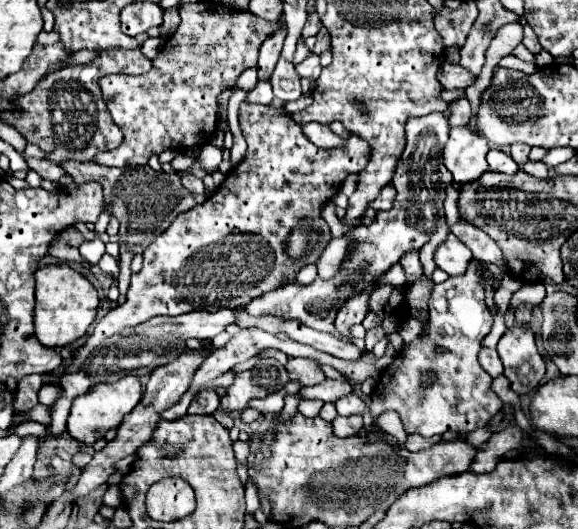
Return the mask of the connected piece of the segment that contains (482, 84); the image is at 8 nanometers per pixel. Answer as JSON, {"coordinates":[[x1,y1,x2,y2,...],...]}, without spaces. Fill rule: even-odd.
{"coordinates":[[518,23,506,24,497,31,485,53,486,61,480,74,478,74,476,84,472,84,466,90,468,102,472,106,472,114,476,114,480,100,482,100,482,92,486,92,491,84,492,73,494,68,498,66,498,61,503,56,511,54,522,43,522,39,523,27]]}

